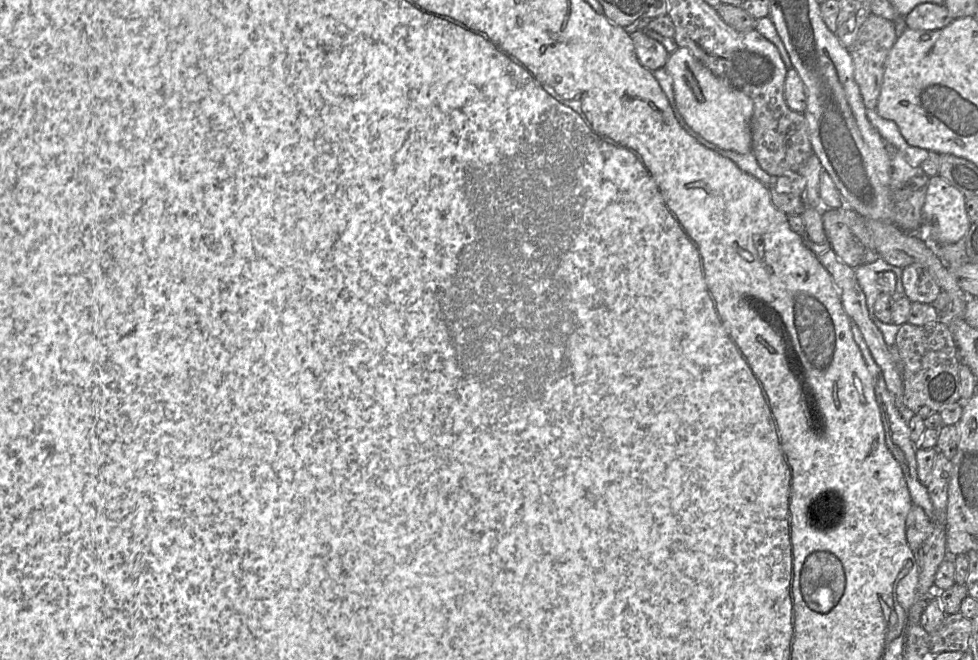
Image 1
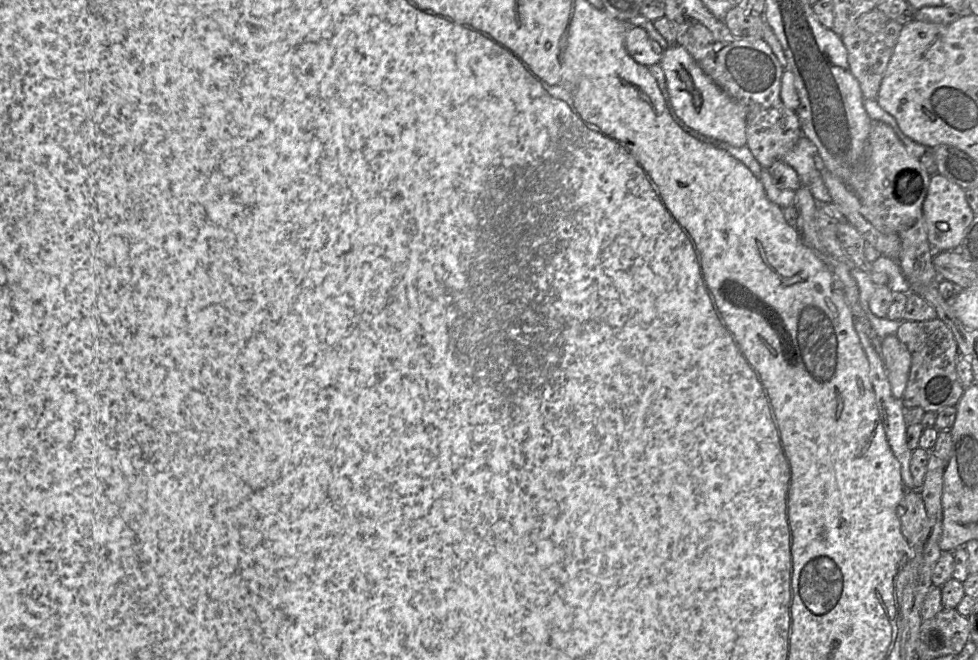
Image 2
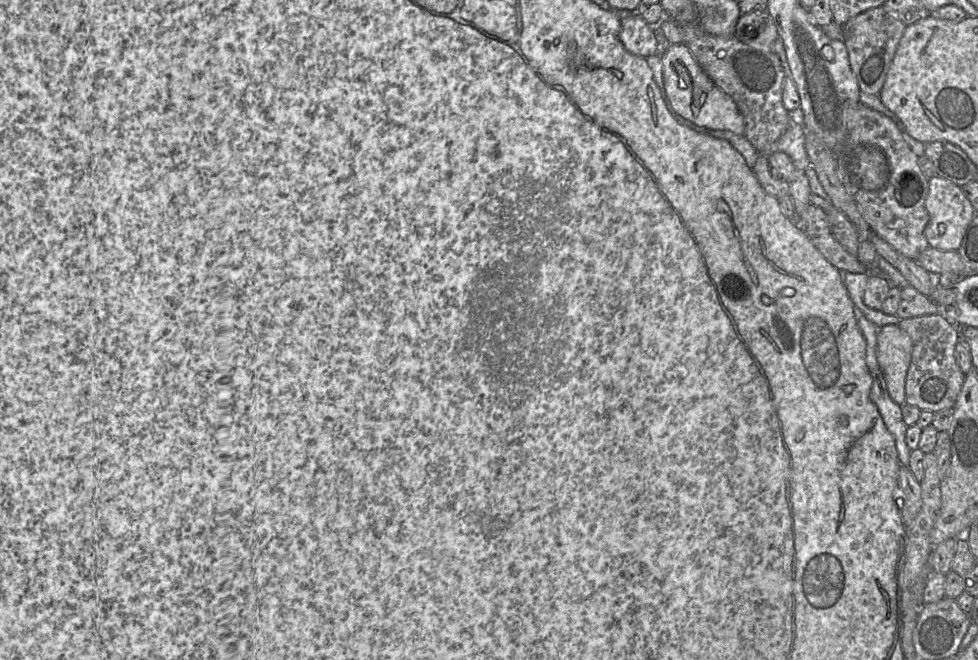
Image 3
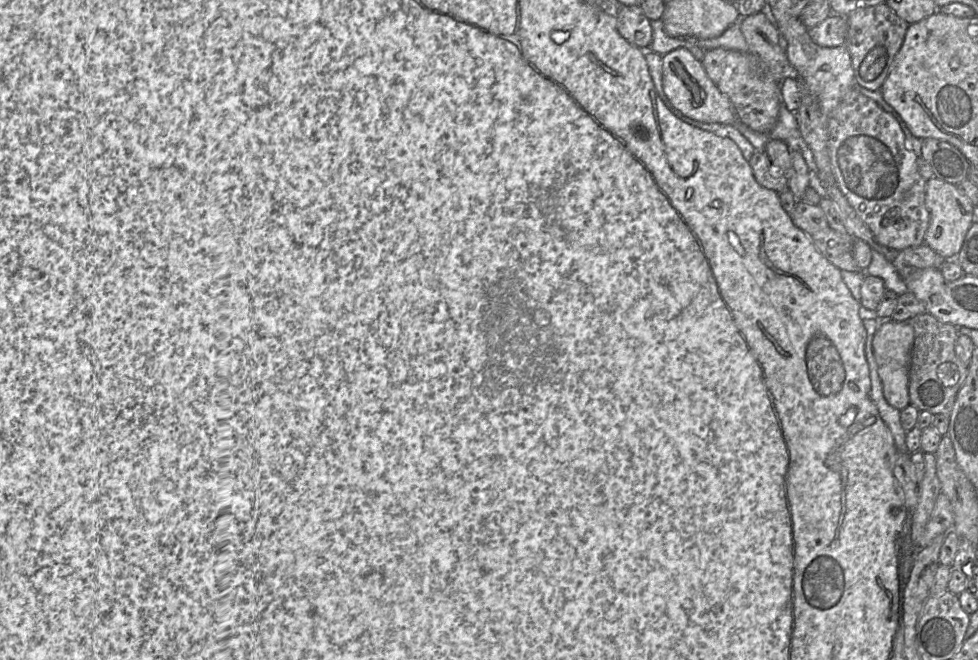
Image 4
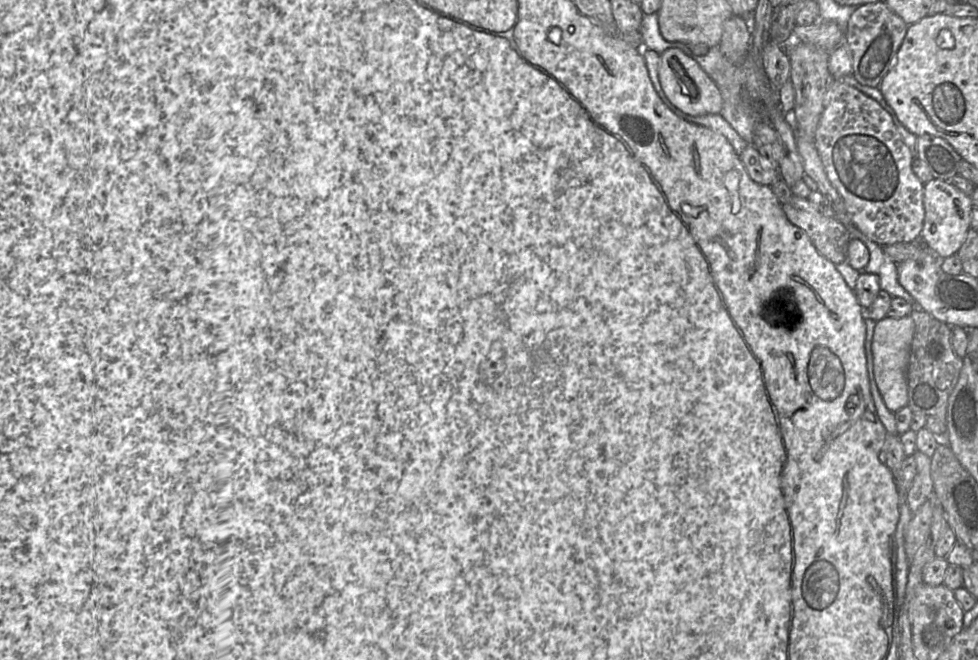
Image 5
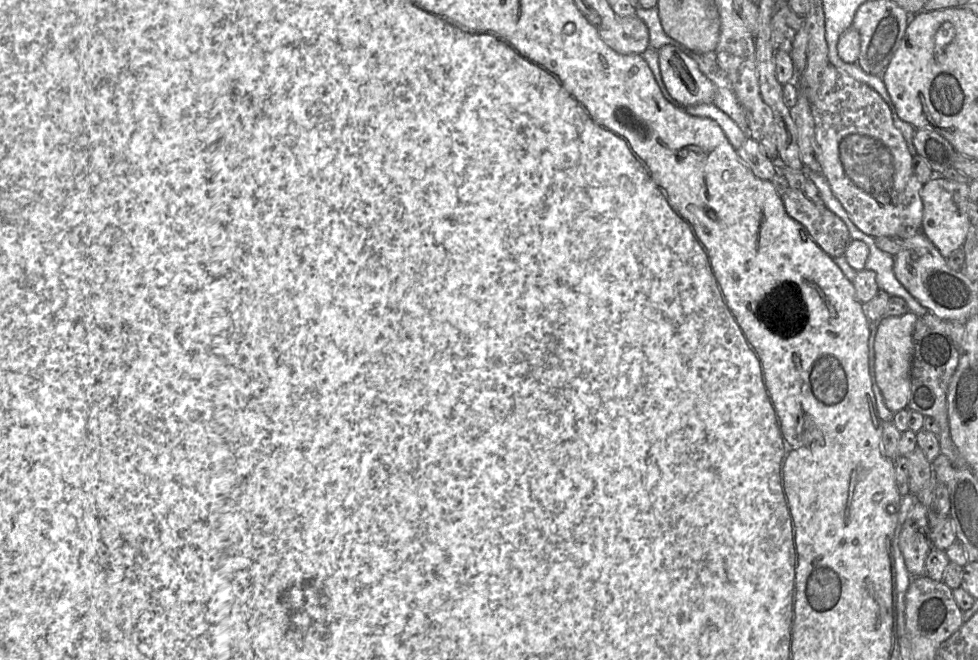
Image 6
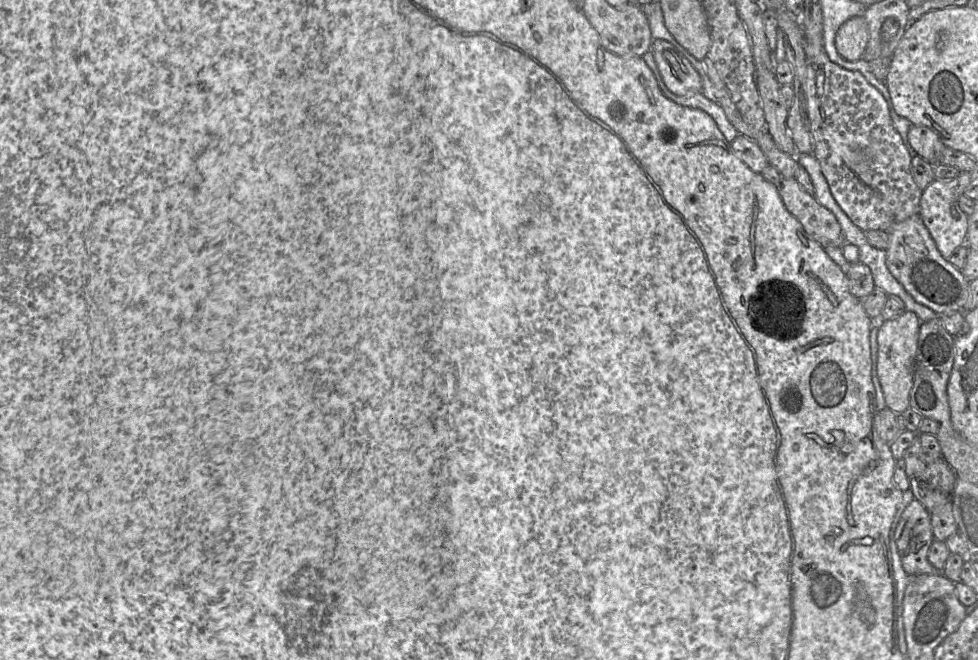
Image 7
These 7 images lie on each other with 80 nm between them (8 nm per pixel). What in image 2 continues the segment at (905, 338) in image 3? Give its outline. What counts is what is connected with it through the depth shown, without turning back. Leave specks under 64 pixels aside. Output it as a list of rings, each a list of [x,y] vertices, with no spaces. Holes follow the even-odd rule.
[[[892,334],[881,339],[880,356],[887,371],[892,394],[901,401],[910,374],[911,354],[897,335]]]

